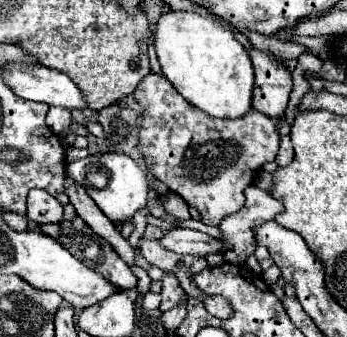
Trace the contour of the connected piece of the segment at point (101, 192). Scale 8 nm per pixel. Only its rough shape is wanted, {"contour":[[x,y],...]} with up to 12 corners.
{"contour":[[125,153],[67,163],[113,223],[147,205],[147,171]]}

